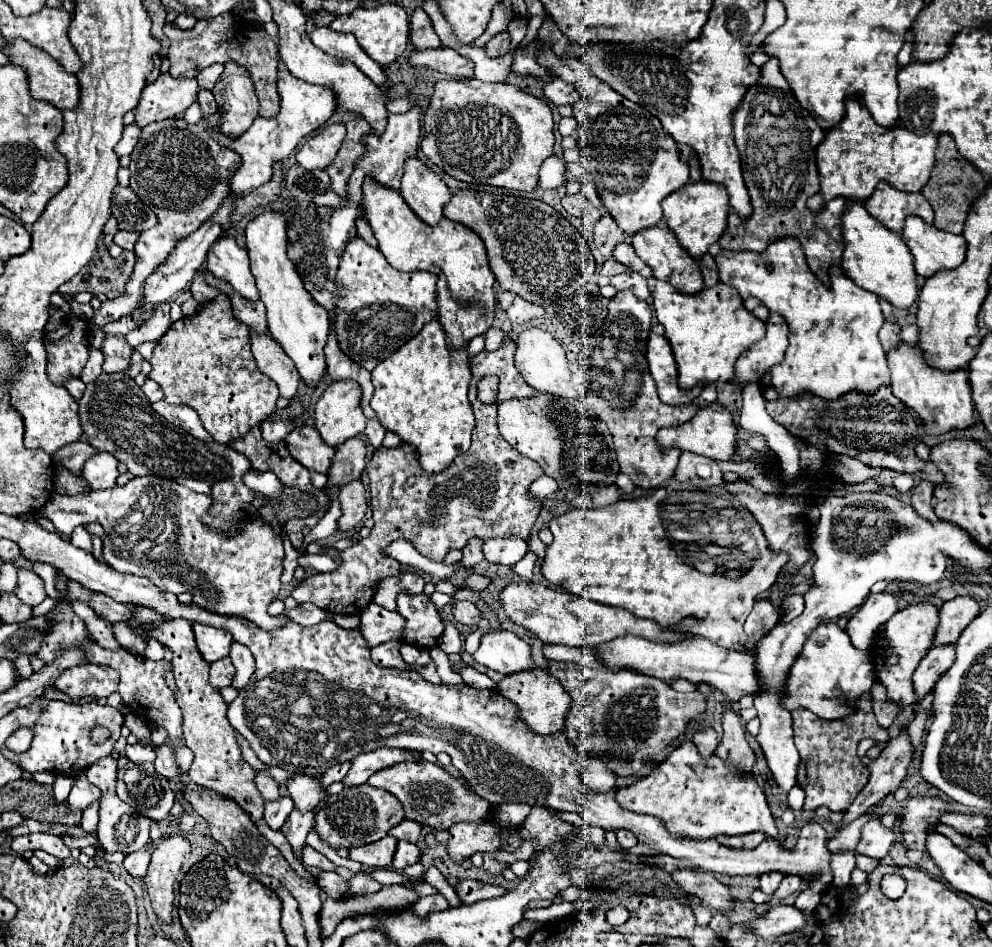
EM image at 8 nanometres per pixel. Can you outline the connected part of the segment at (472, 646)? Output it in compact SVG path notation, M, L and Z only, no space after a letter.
M475 630L475 632L467 634L467 638L465 638L465 650L467 650L469 656L473 656L473 654L477 652L477 648L479 648L479 640L481 640L481 636L483 636L485 632L487 632L487 630Z

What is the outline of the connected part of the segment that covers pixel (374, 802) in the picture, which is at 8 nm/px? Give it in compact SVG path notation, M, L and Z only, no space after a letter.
M361 784L353 788L343 788L343 792L329 796L323 808L317 812L315 830L333 848L337 846L349 848L349 846L363 846L381 840L383 836L387 836L387 832L393 826L397 826L403 820L405 820L405 810L393 794L381 788L373 788L369 784Z

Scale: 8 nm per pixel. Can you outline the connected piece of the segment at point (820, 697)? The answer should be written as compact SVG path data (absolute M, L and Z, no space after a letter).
M835 622L819 624L807 638L801 656L791 668L787 682L787 698L783 700L787 710L809 708L825 720L837 720L853 710L853 700L871 690L875 682L875 668L869 652L857 650L851 638Z

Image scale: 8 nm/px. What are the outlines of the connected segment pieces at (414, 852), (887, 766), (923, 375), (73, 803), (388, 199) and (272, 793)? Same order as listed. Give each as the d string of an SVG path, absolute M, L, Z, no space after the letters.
M401 840L401 842L397 844L397 850L395 850L395 856L393 856L391 868L395 868L395 870L399 872L399 870L403 870L403 868L409 866L409 864L419 862L419 856L421 856L421 852L419 852L419 848L417 848L415 844Z
M903 732L899 738L889 740L881 754L869 762L869 782L867 786L857 794L853 804L843 814L841 826L847 826L849 822L857 820L861 814L865 814L871 806L881 802L887 794L895 792L905 774L907 766L913 756L913 746L909 742L909 736Z
M899 342L895 348L887 352L887 362L891 370L891 388L893 394L907 404L919 420L925 422L929 434L943 434L951 428L967 428L973 426L973 400L971 388L967 380L967 372L963 368L955 372L939 372L937 368L929 366L925 360L925 352L915 344Z
M81 772L81 776L75 776L75 784L71 788L69 794L69 810L85 810L89 804L97 802L101 798L101 790L97 790L97 786L89 784L89 780L85 778L85 774Z
M369 176L363 182L363 210L375 232L375 238L379 240L379 250L387 256L387 262L393 268L405 272L429 270L439 274L439 322L445 328L447 340L453 348L467 344L471 338L485 334L491 328L491 322L495 318L495 290L493 290L495 276L489 270L489 260L483 240L473 230L469 230L459 222L449 222L447 218L443 218L437 226L429 226L421 222L419 216L411 208L407 208L407 202L399 196L397 190L391 190Z
M257 772L257 780L255 782L257 782L257 788L261 790L265 800L275 800L281 794L279 786L275 784L275 780L267 772Z

